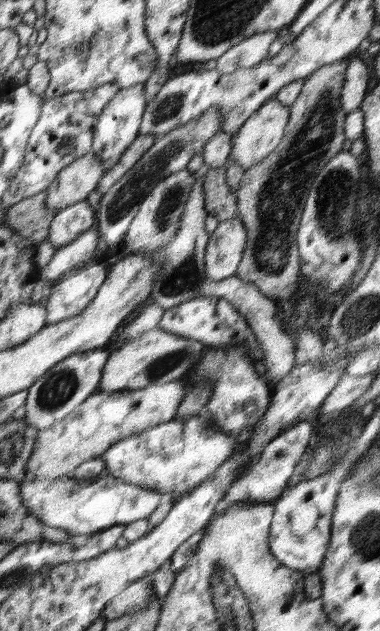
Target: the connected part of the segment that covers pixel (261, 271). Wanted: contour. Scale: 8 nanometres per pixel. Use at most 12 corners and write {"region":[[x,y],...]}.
{"region":[[350,60],[315,70],[283,141],[245,172],[235,275],[276,302],[298,292],[311,185],[343,152]]}

